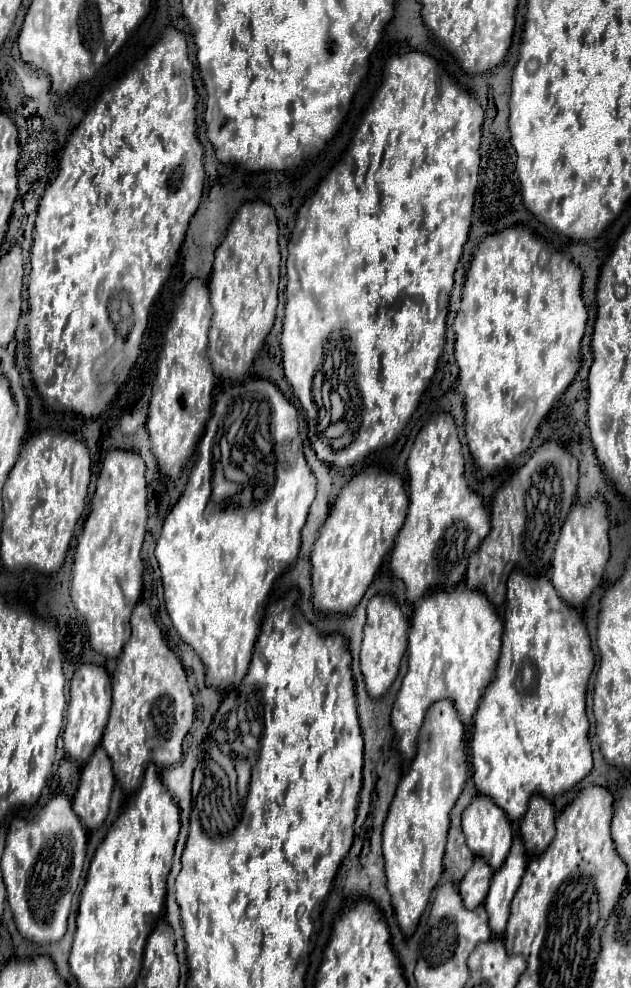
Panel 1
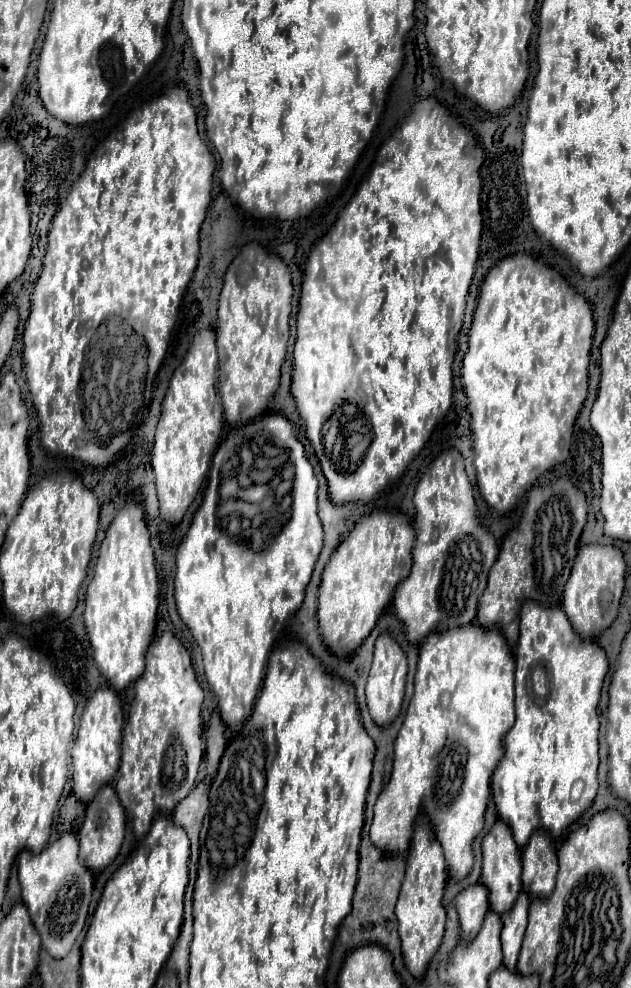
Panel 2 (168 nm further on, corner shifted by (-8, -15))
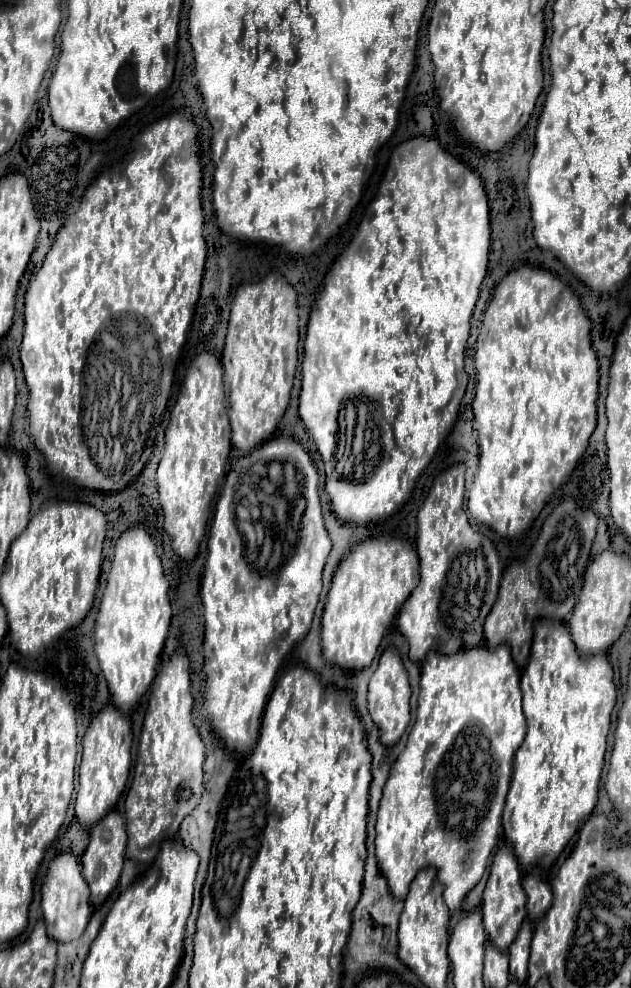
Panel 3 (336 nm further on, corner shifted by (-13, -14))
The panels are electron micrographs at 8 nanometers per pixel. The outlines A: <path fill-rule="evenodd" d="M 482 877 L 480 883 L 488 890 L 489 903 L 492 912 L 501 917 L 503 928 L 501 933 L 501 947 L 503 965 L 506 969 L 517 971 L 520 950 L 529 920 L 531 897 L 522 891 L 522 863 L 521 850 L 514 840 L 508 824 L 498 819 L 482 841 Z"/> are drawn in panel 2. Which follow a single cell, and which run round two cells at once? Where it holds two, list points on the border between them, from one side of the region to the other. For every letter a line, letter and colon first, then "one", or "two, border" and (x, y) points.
A: two, border (521, 890), (511, 908), (501, 917)

